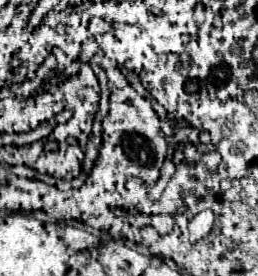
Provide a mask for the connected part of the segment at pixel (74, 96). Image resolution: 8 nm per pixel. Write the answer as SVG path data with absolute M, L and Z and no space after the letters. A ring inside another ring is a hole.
M82 63L81 66L78 74L65 80L61 85L58 84L56 87L51 88L50 93L53 95L51 98L68 98L68 109L71 108L73 111L73 116L69 121L84 121L84 117L88 113L90 119L88 119L86 127L91 128L95 113L98 110L100 87L92 68L88 68L90 64Z

